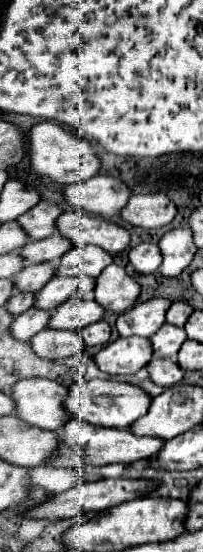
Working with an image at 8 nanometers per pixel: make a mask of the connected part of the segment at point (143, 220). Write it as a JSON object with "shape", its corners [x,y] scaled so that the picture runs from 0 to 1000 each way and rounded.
{"shape":[[[813,350],[655,353],[606,375],[596,393],[704,415],[773,415],[833,408],[872,389],[872,371]]]}

